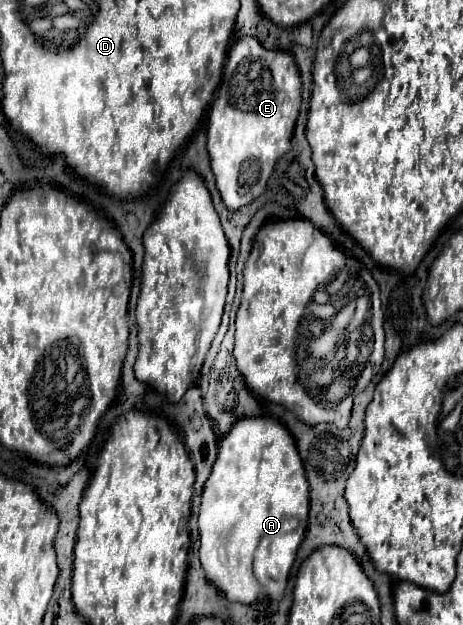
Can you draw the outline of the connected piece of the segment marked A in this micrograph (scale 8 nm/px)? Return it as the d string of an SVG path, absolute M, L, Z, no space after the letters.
M244 417L222 437L218 457L202 491L198 531L200 561L214 587L224 591L230 601L252 603L260 593L280 599L296 551L302 543L308 521L308 481L298 447L290 431L272 417Z

